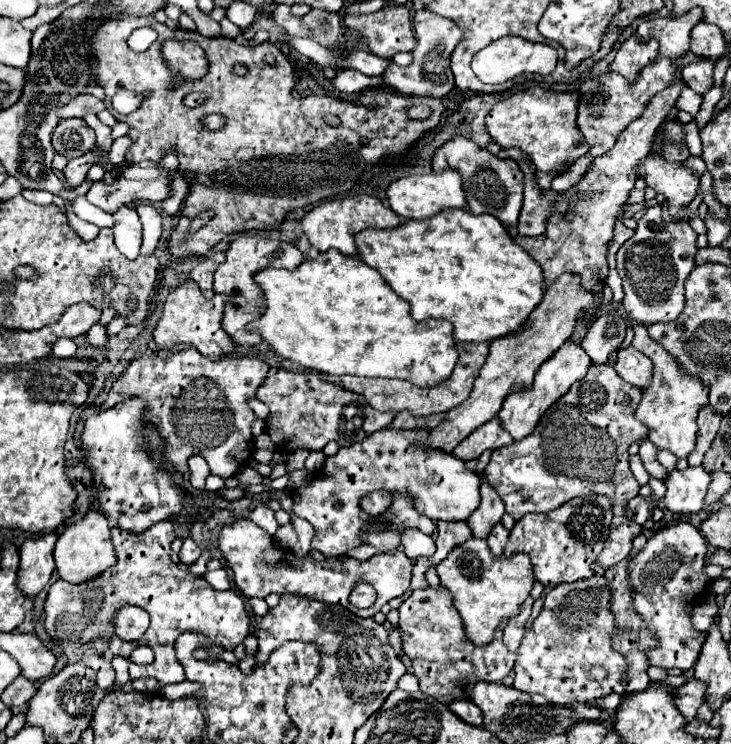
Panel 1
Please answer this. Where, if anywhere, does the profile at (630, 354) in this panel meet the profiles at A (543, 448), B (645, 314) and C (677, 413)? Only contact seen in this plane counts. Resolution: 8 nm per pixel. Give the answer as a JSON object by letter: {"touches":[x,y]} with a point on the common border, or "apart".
{"A":{"touches":[621,376]},"B":"apart","C":{"touches":[650,360]}}

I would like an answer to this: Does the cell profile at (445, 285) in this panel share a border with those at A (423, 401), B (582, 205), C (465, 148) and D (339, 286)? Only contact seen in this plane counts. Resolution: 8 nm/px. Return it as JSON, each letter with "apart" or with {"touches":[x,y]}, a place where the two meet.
{"A":{"touches":[473,342]},"B":{"touches":[531,259]},"C":{"touches":[487,213]},"D":{"touches":[406,300]}}

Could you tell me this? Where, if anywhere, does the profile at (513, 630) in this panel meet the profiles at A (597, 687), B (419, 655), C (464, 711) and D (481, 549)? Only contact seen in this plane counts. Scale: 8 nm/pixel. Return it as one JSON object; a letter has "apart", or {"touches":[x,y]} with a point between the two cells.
{"A":{"touches":[520,641]},"B":{"touches":[505,644]},"C":"apart","D":{"touches":[516,615]}}

